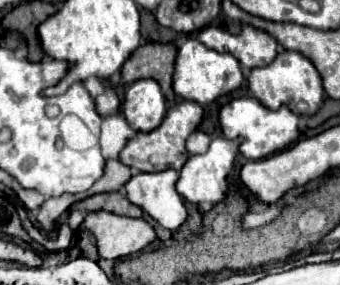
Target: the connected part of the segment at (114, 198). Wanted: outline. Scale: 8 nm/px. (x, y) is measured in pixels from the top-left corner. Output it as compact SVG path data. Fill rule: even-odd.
M116 191L116 193L100 193L100 195L92 195L76 205L72 205L72 209L80 209L82 213L88 211L110 211L116 215L126 215L126 217L142 217L142 209L138 205L132 205L124 193Z

